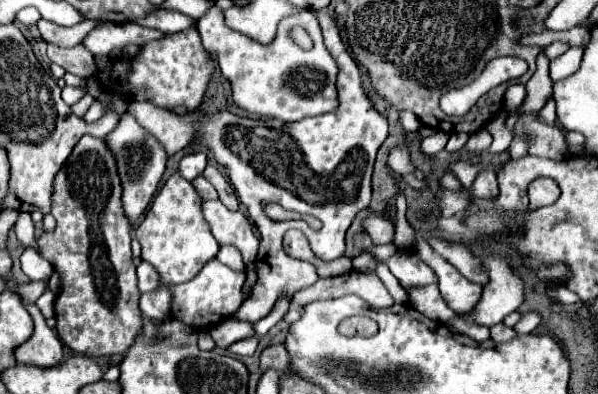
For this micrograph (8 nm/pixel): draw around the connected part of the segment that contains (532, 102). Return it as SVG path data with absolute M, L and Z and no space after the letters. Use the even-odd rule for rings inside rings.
M541 53L537 59L537 71L525 83L525 99L517 109L517 113L519 115L531 111L537 113L551 99L551 95L553 95L553 81L549 77L549 59L545 57L545 53Z

